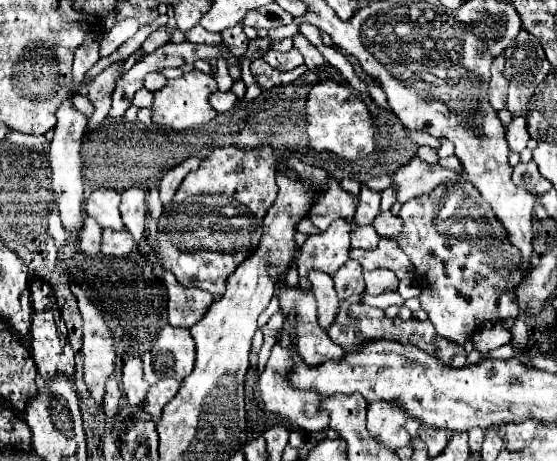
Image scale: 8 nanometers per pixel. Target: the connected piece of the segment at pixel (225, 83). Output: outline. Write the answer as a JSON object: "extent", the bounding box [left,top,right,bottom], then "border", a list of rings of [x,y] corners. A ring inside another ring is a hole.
{"extent":[216,59,232,91],"border":[[[218,59],[218,71],[216,71],[216,83],[218,83],[218,91],[230,91],[232,87],[232,77],[228,73],[228,65],[224,59]]]}

